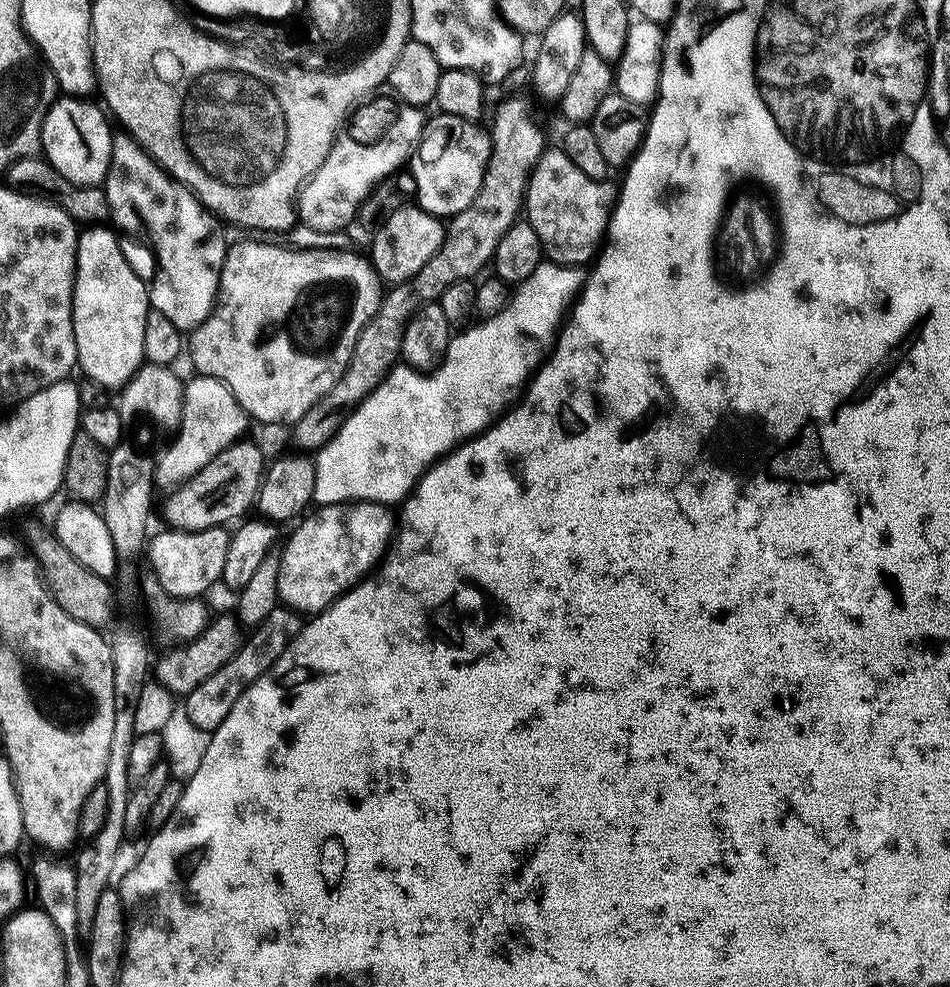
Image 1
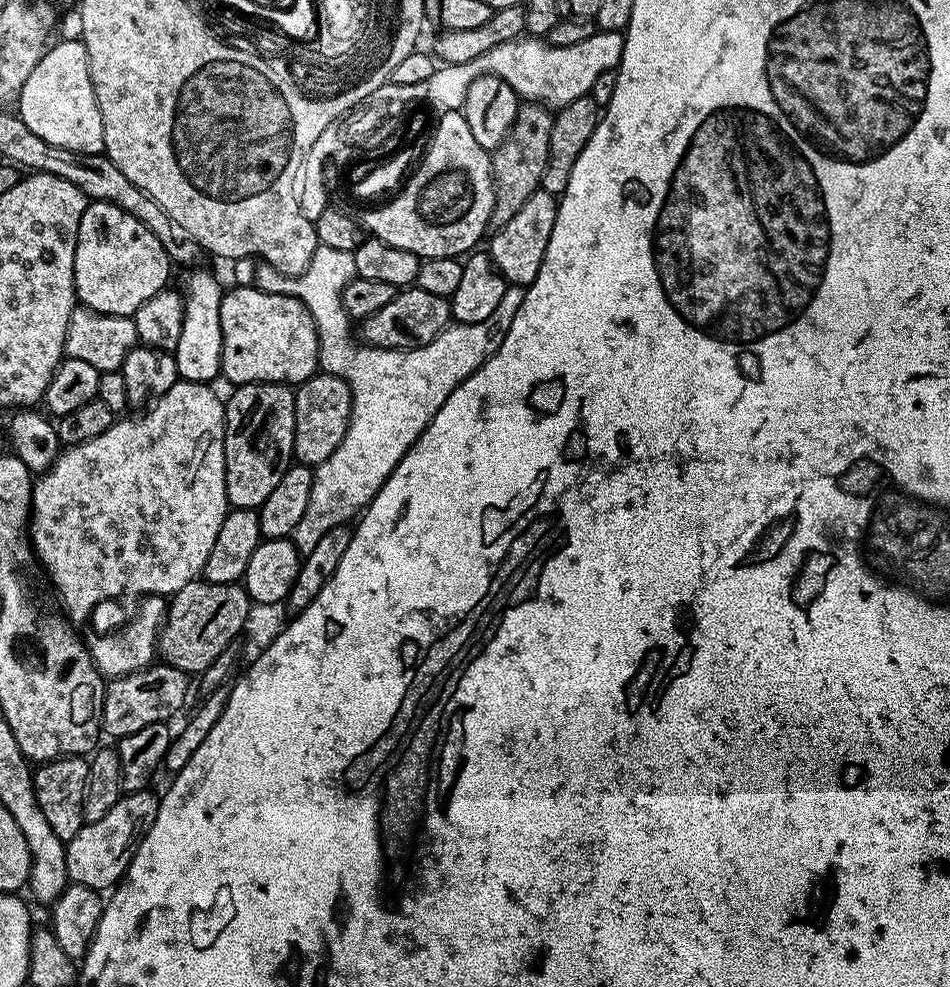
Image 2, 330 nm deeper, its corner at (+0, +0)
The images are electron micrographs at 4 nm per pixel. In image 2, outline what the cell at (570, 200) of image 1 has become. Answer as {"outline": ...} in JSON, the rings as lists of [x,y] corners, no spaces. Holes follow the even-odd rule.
{"outline":[[[537,190],[530,198],[526,198],[526,206],[506,222],[499,230],[493,231],[490,255],[504,279],[512,286],[527,286],[538,278],[538,270],[546,258],[546,246],[550,246],[550,234],[554,230],[556,221],[557,197],[549,192]]]}

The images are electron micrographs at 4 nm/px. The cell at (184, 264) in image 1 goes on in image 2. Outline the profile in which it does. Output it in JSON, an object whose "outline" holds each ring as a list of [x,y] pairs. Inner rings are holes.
{"outline":[[[192,272],[184,280],[184,317],[182,335],[174,353],[180,379],[207,384],[221,375],[220,355],[222,354],[222,322],[220,307],[225,289],[208,272]]]}

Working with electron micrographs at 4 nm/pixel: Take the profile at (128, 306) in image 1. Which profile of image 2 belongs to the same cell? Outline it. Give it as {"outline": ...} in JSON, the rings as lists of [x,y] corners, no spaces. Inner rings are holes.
{"outline":[[[93,200],[89,203],[78,226],[78,242],[74,254],[76,298],[83,307],[113,318],[135,317],[137,310],[147,300],[154,298],[154,294],[158,294],[163,288],[169,287],[168,275],[172,271],[174,265],[168,259],[166,250],[162,250],[162,242],[158,242],[158,238],[154,238],[154,234],[150,234],[150,230],[146,230],[146,226],[138,222],[138,218],[110,202]]]}

